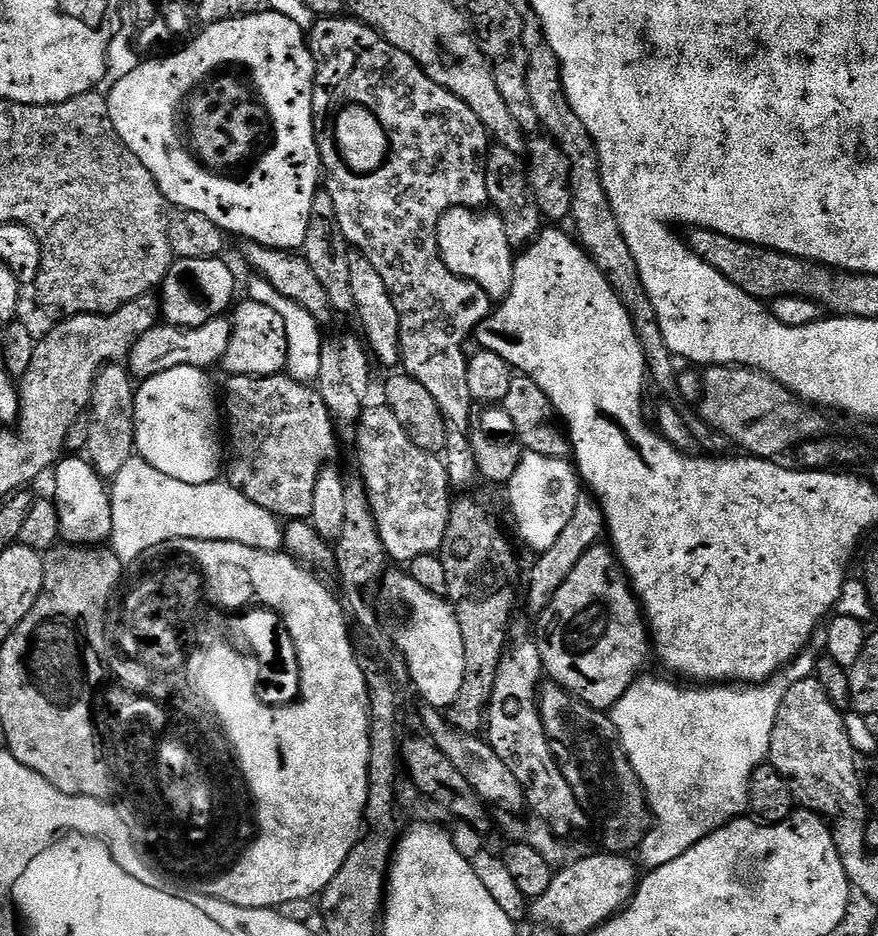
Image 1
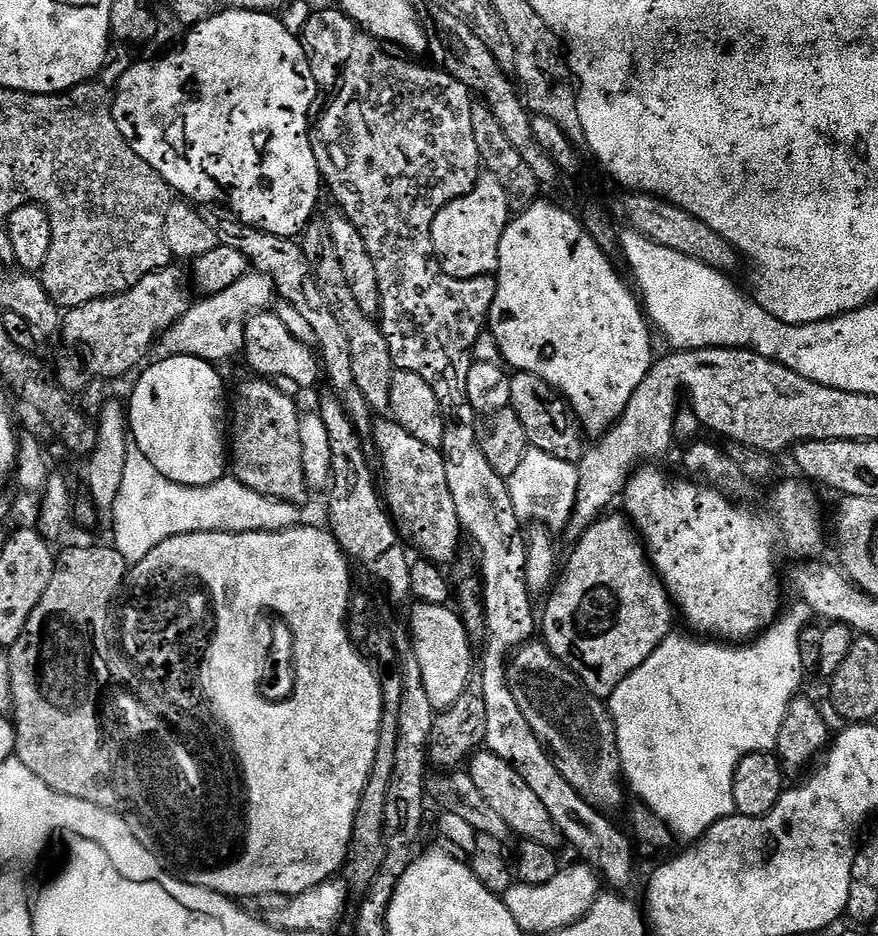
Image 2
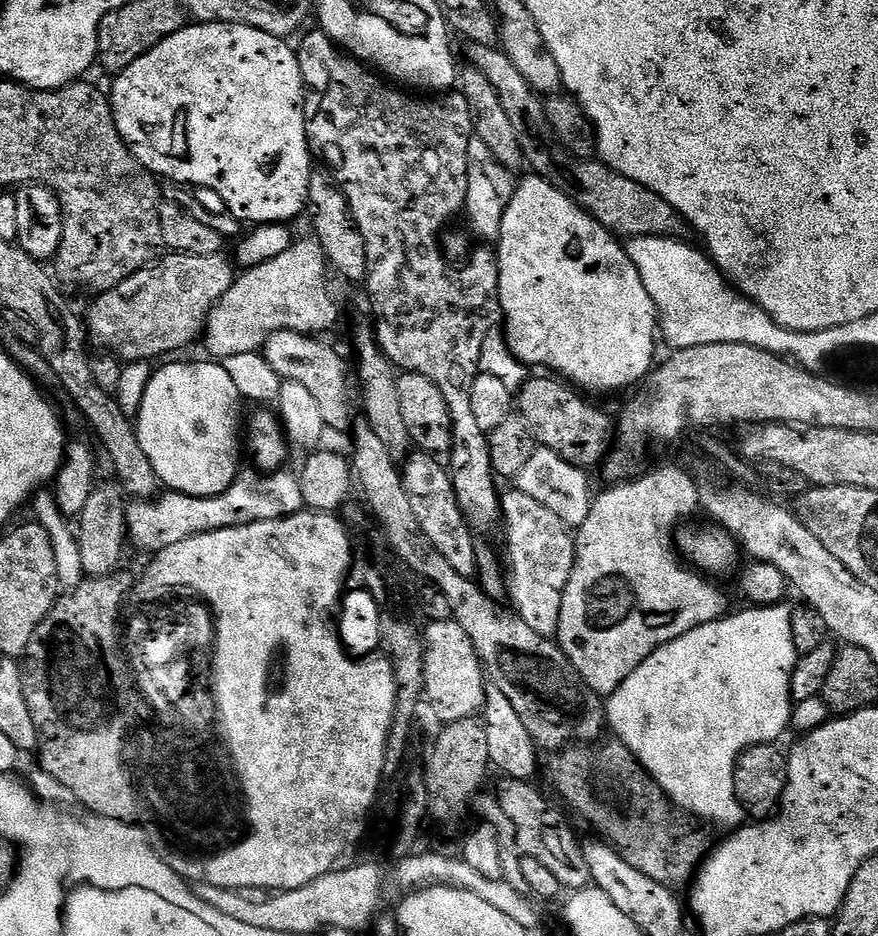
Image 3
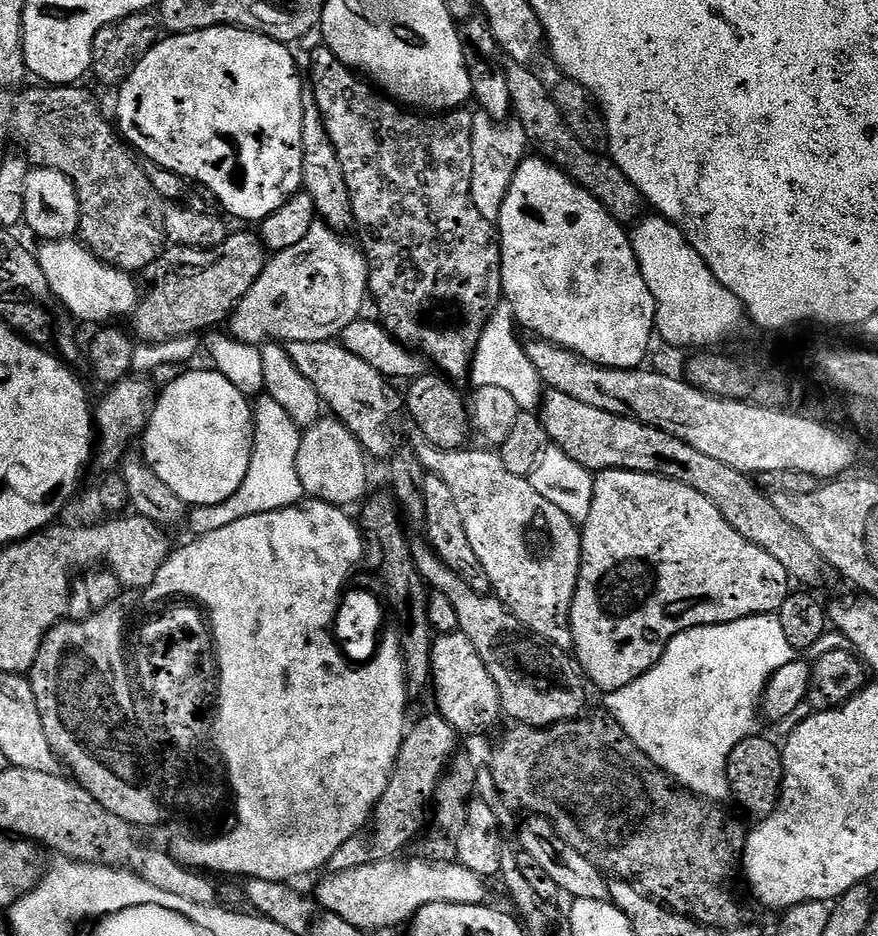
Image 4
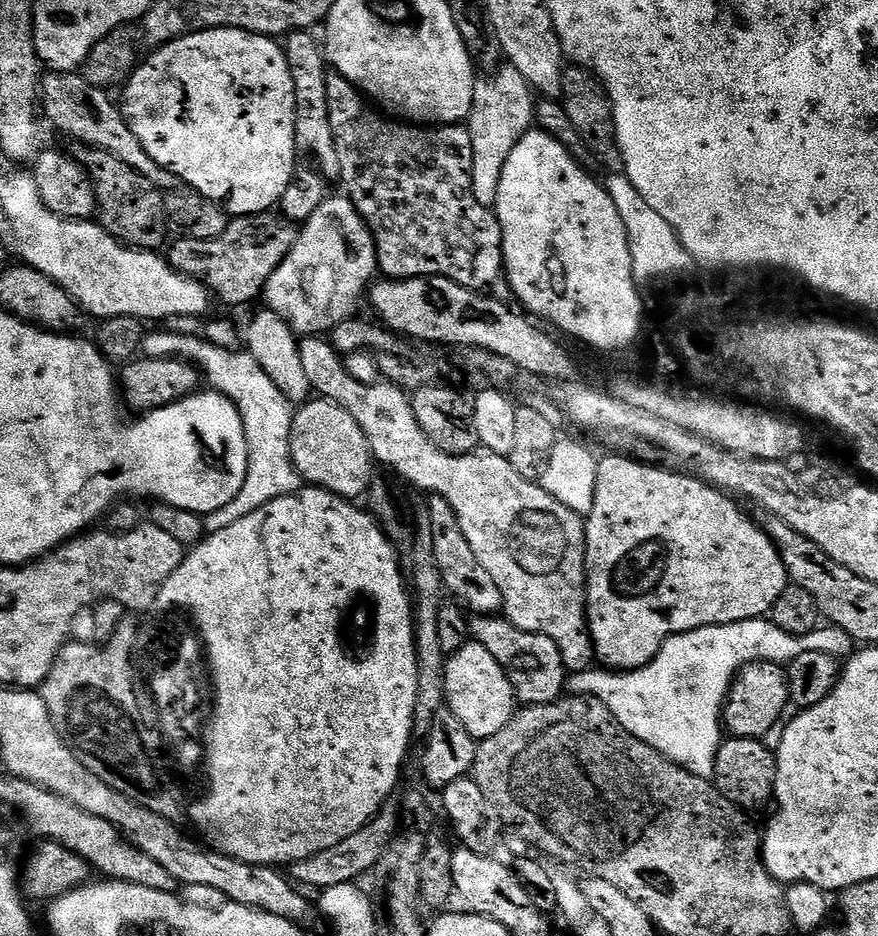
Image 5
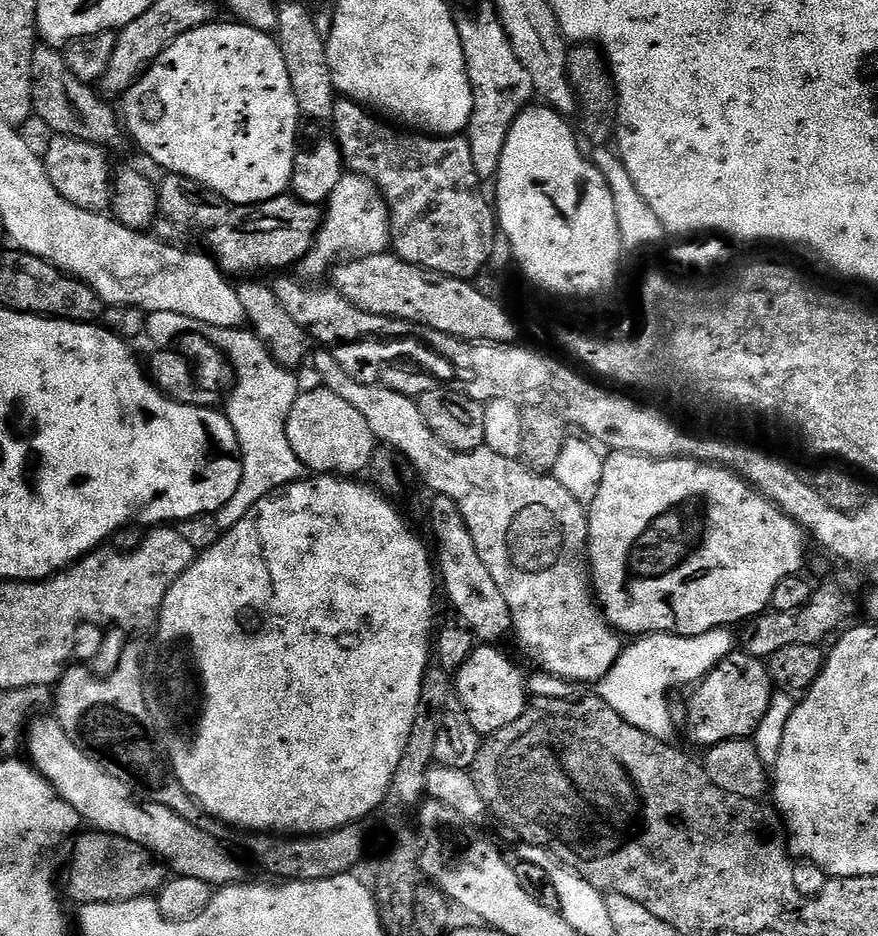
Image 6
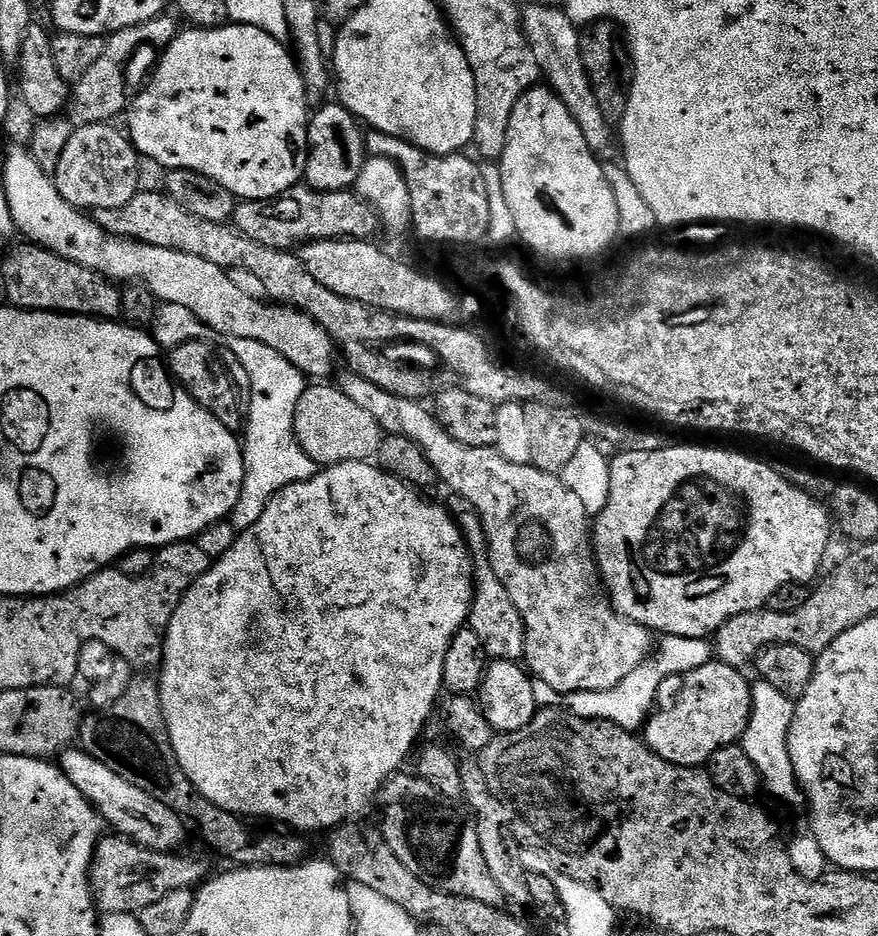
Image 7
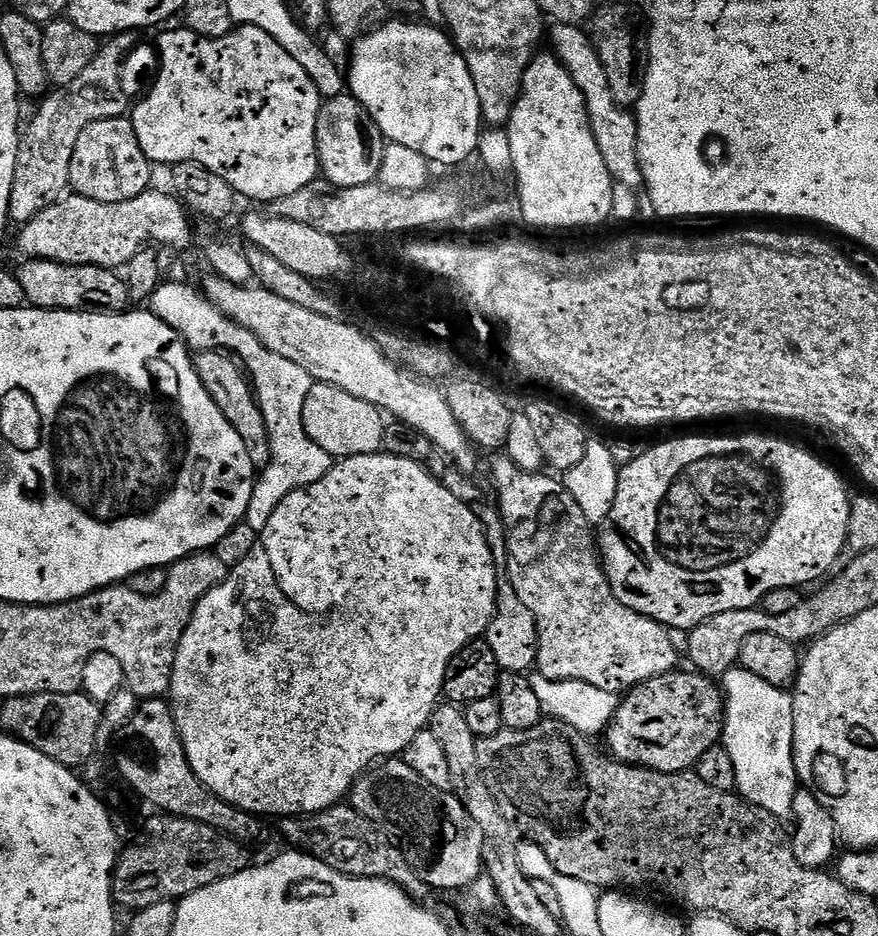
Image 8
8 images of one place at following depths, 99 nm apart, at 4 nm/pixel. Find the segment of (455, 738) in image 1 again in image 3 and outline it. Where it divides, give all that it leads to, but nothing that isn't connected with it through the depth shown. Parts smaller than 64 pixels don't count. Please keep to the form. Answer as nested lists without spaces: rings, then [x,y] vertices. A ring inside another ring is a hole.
[[[501,779],[498,795],[502,810],[514,822],[516,841],[521,856],[529,856],[542,862],[558,878],[561,889],[579,890],[589,887],[592,875],[586,866],[581,841],[576,841],[576,832],[568,825],[568,820],[539,792],[535,783],[527,780]]]

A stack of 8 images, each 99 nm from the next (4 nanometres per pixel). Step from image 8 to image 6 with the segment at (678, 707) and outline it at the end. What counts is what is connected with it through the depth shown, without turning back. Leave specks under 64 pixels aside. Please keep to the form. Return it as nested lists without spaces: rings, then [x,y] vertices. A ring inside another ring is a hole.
[[[734,650],[695,685],[693,692],[688,700],[688,736],[707,750],[718,742],[749,739],[771,708],[774,685],[765,661],[746,650]]]

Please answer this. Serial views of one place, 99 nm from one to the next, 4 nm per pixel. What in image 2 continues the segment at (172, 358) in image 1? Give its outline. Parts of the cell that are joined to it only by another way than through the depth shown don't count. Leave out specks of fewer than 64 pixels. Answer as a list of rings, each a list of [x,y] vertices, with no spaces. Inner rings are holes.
[[[252,270],[248,275],[241,276],[238,282],[234,282],[226,290],[201,301],[201,304],[193,303],[187,314],[156,341],[154,352],[159,359],[193,356],[202,358],[209,364],[219,365],[220,360],[228,360],[231,356],[239,357],[244,351],[244,327],[256,313],[273,307],[272,280]]]

